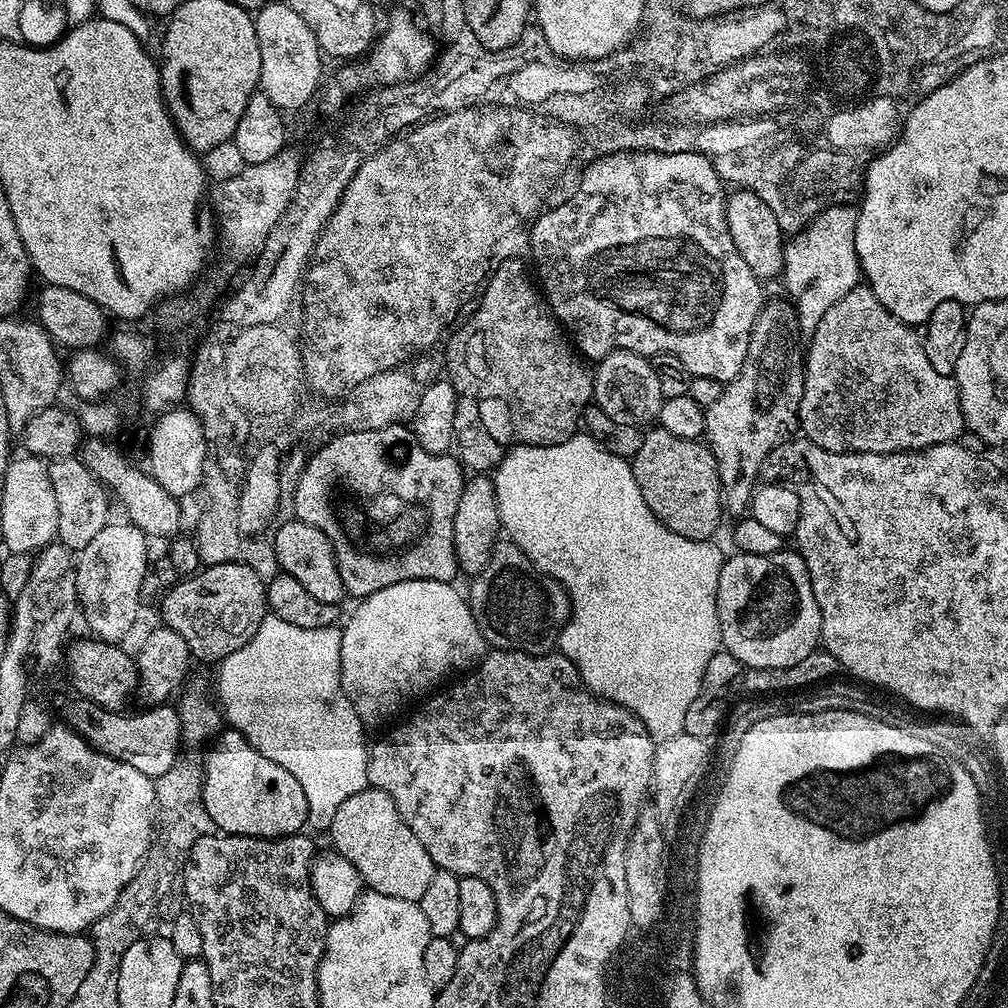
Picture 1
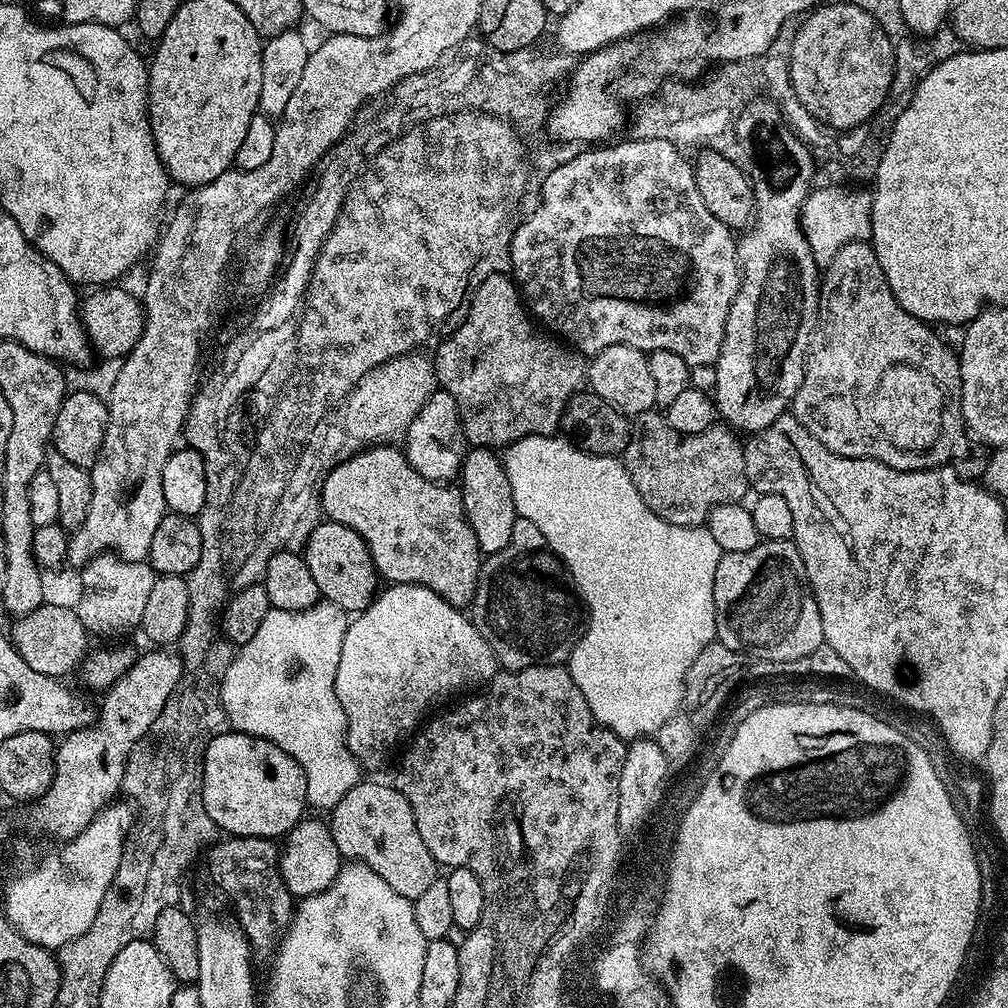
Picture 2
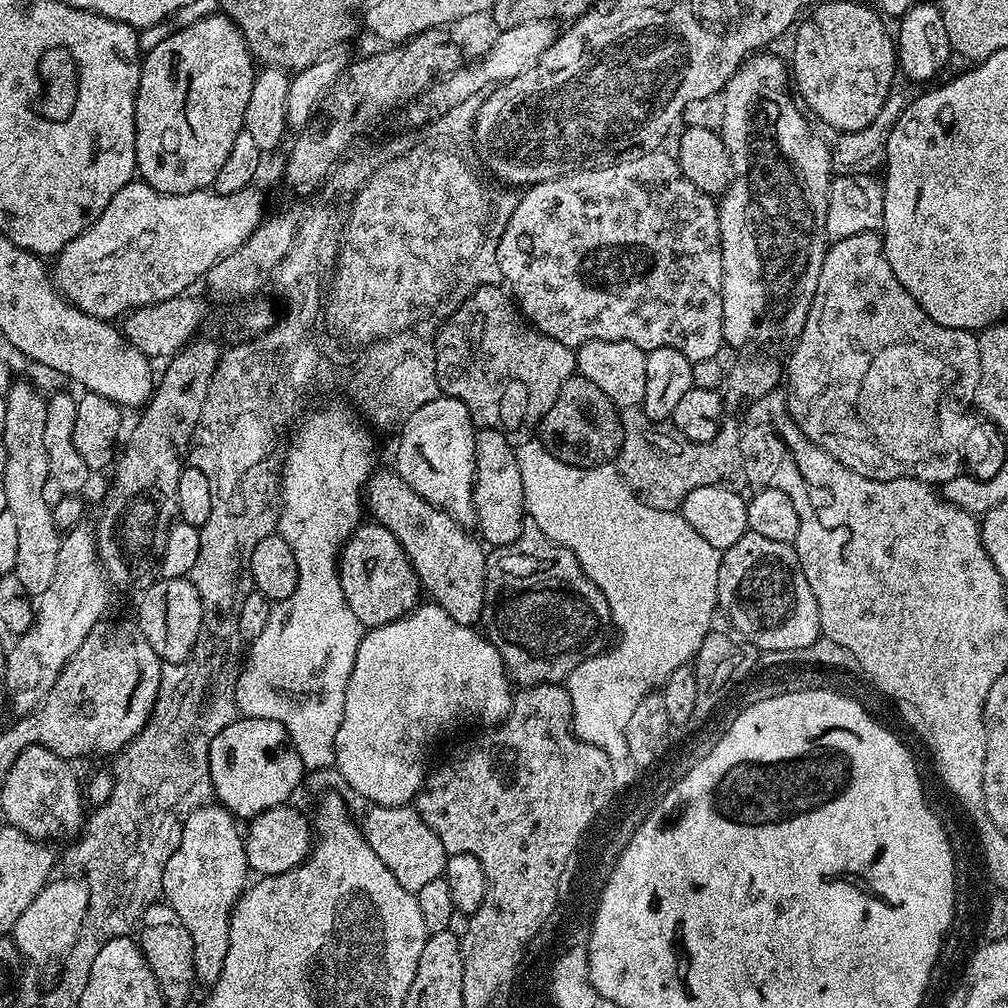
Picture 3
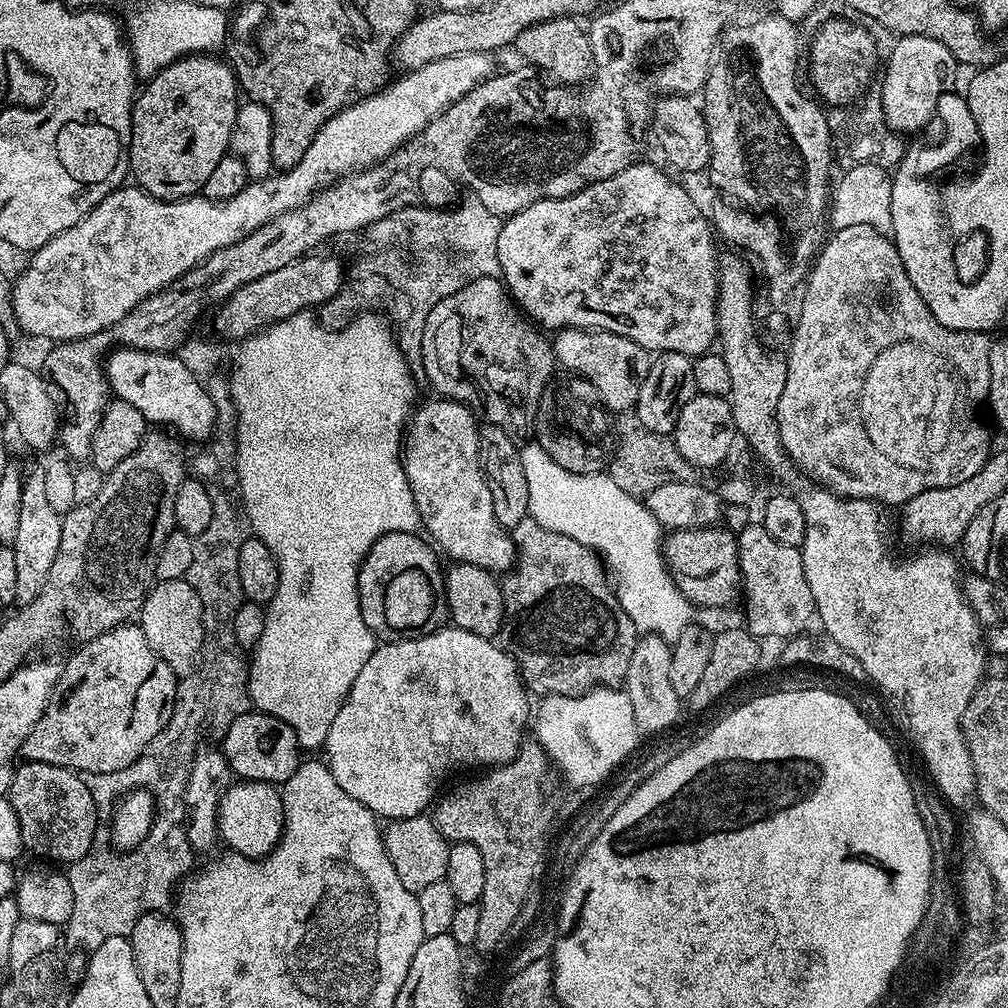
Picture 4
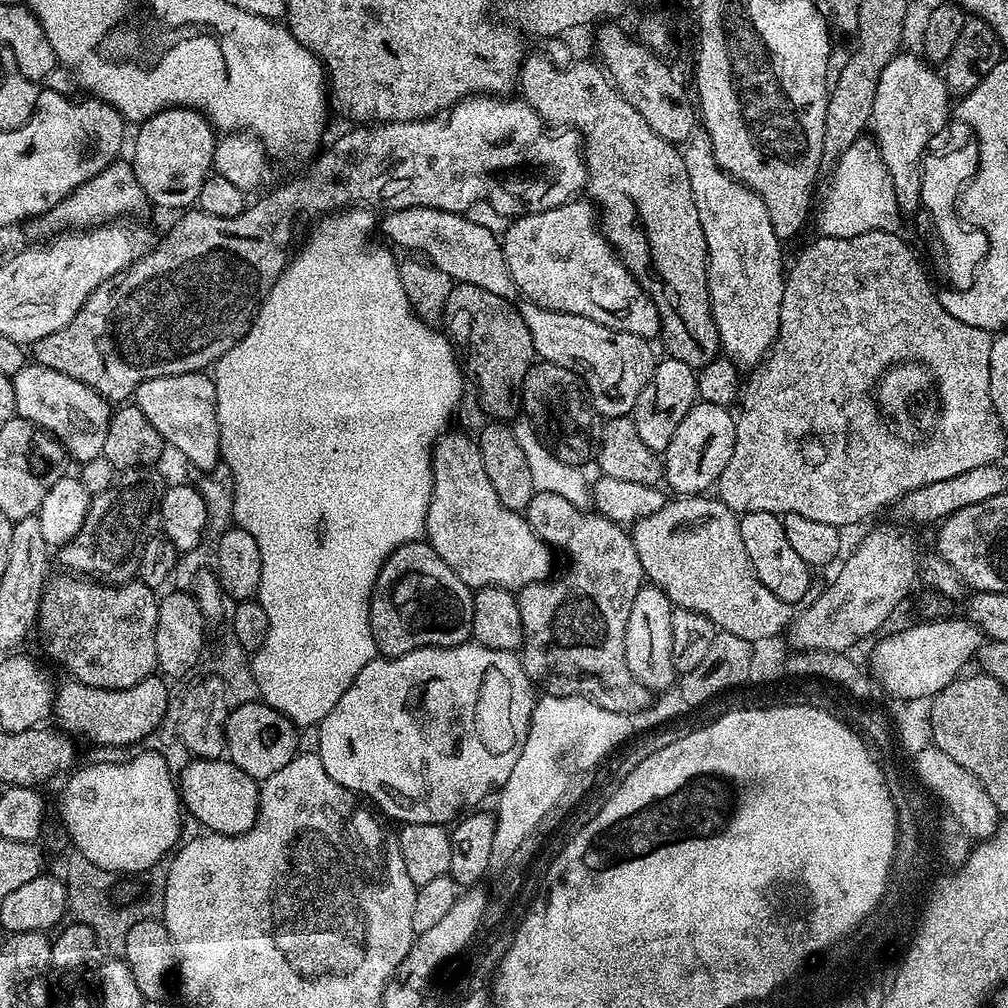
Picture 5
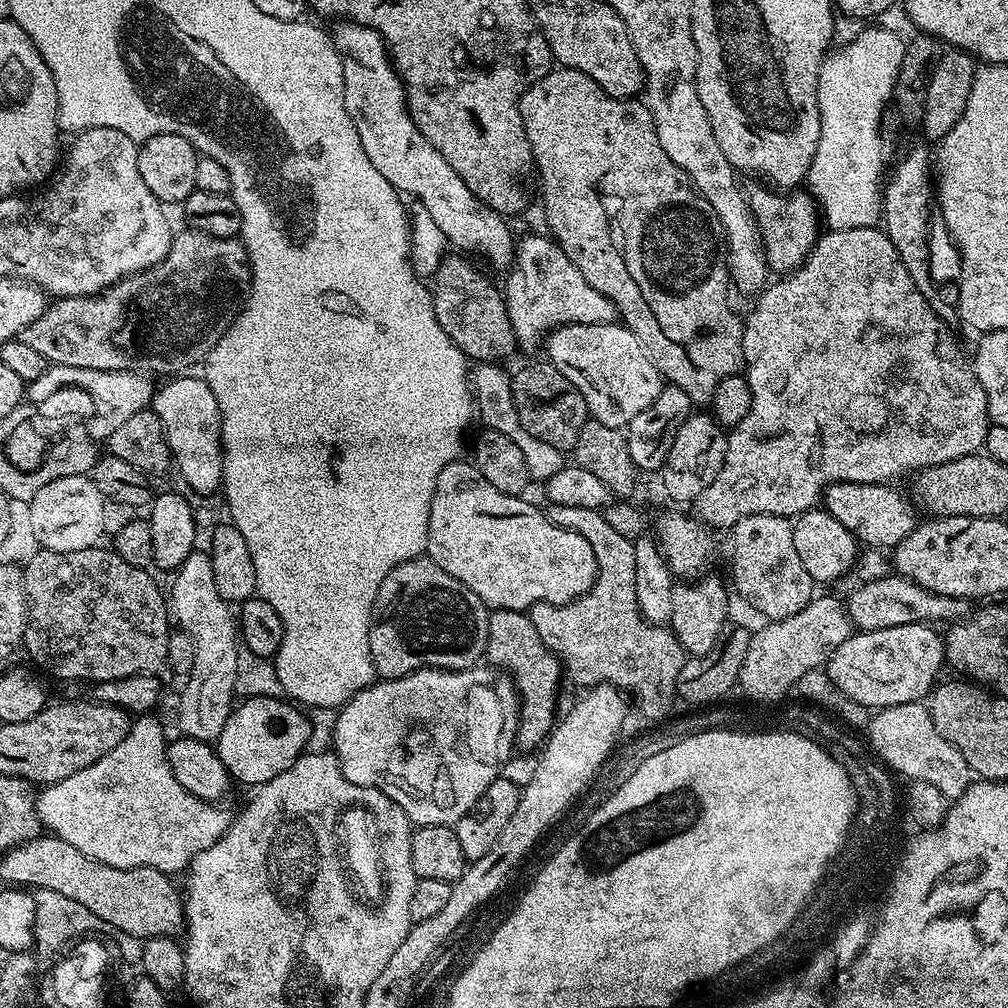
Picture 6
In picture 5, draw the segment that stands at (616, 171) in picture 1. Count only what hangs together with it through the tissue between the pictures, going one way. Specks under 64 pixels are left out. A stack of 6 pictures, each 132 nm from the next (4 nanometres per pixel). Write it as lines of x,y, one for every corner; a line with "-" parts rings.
573,198
567,204
551,208
538,214
517,216
505,232
502,232
504,257
514,278
517,293
525,300
532,300
538,306
555,312
578,314
590,318
607,328
613,328
626,334
645,338
661,331
660,315
642,285
632,276
631,270
624,265
612,243
604,237
598,223
598,212
587,199

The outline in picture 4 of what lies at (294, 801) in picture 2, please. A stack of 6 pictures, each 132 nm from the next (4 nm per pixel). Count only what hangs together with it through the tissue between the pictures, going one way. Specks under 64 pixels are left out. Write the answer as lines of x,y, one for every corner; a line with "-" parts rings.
248,711
236,714
224,736
222,751
228,759
228,767
240,780
261,780
267,784
283,785
302,762
302,749
296,740
296,732
269,712

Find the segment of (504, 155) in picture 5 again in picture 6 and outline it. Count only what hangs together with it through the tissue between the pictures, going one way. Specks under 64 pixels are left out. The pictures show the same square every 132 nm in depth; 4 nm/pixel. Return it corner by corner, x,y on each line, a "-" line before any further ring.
183,230
184,232
177,231
172,237
172,248
166,254
166,258
162,258
162,262
158,262
153,268
147,268
141,272
136,272
133,276
128,276
125,280
120,280
118,283
113,284
111,288
105,290
105,292
100,293
99,296
62,296
59,297
55,302
49,303
45,307
44,312
38,317
34,318
34,322
30,322
30,326
25,329
22,333
22,339
24,339
27,344
33,348
33,350
38,350
38,354
42,354
42,358
46,358
49,364
61,364
62,366
74,366
75,368
89,368
90,370
126,370
127,372
139,372
141,374
153,374
152,372
157,372
158,375
164,376
160,378
168,378
173,374
180,374
185,371
184,368
187,364
199,365
201,361
207,357
208,351
220,340
220,338
228,332
228,328
231,326
232,321
236,319
241,307
242,307
242,297
249,291
250,288
250,265
248,263
248,252
244,249
243,243
239,239
233,238
227,240
226,238
218,238
217,236
211,236
205,232
198,232
195,230

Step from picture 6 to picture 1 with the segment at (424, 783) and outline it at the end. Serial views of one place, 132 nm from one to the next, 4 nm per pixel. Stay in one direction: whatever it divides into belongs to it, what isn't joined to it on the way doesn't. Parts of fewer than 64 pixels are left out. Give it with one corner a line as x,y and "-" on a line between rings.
403,580
363,597
357,604
360,605
356,613
349,618
348,625
343,625
340,634
340,684
352,703
352,709
365,726
378,723
380,716
394,715
411,700
419,701
427,697
449,678
475,668
486,655
482,630
478,630
472,609
468,607
461,589
459,592
452,584
433,580

